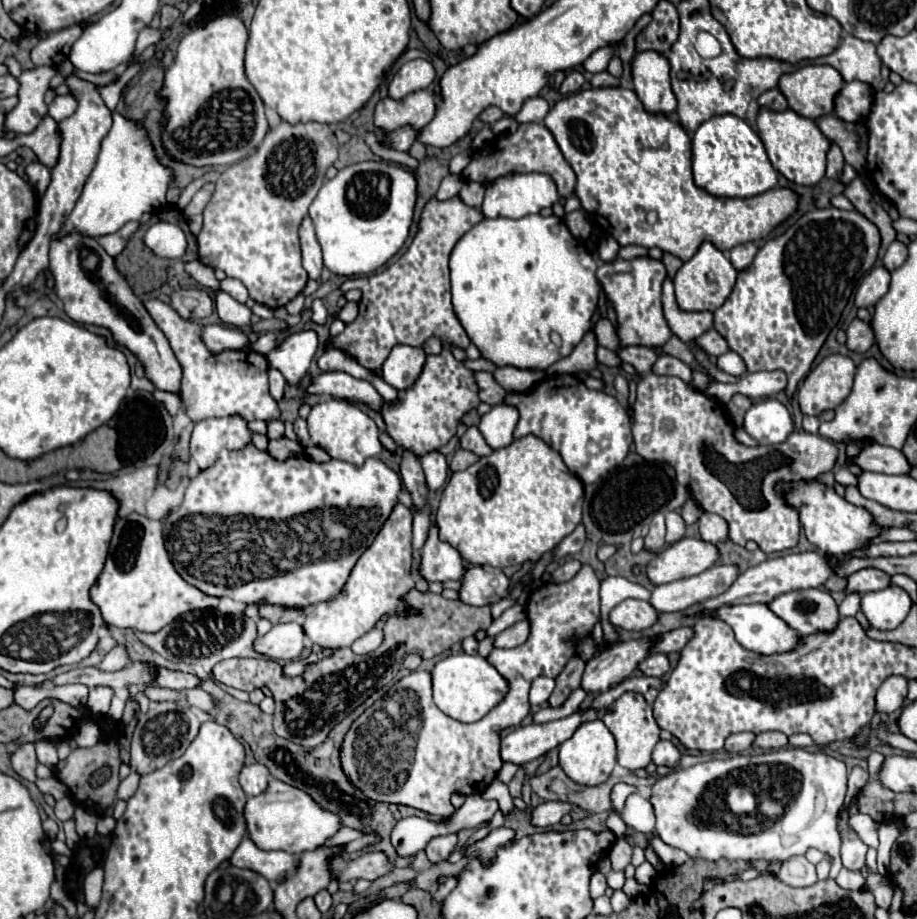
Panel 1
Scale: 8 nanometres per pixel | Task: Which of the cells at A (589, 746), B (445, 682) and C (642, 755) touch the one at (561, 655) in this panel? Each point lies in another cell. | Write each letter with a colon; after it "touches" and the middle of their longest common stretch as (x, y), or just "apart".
A: apart
B: touches (487, 713)
C: apart

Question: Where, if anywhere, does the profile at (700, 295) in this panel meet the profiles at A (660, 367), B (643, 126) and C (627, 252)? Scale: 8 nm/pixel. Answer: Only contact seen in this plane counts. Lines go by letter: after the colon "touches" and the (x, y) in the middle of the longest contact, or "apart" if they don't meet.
A: apart
B: touches (700, 246)
C: apart

